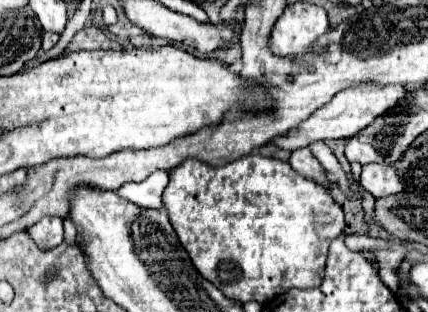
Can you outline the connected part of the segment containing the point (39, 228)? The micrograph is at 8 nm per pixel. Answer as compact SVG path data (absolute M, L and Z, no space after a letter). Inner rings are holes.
M45 216L29 228L29 236L41 250L51 250L63 242L63 220L55 216Z

